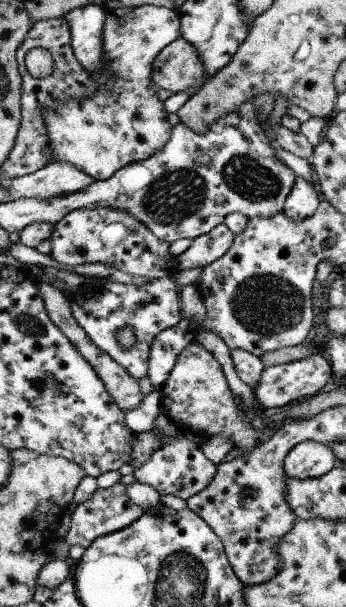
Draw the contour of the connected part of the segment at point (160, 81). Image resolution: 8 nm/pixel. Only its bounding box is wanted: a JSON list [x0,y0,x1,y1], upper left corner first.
[152,38,208,97]

